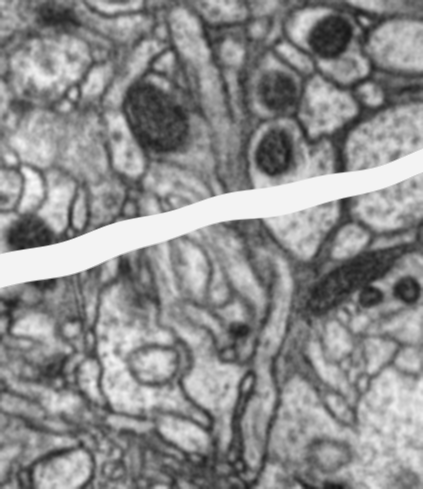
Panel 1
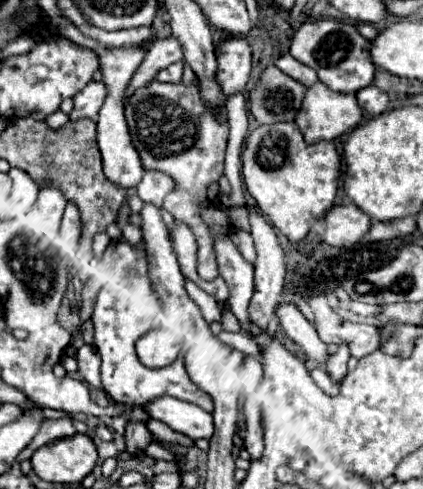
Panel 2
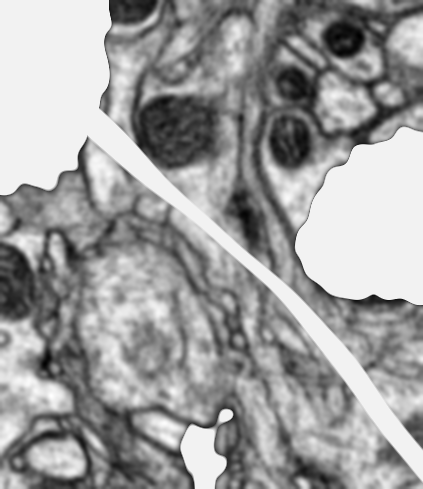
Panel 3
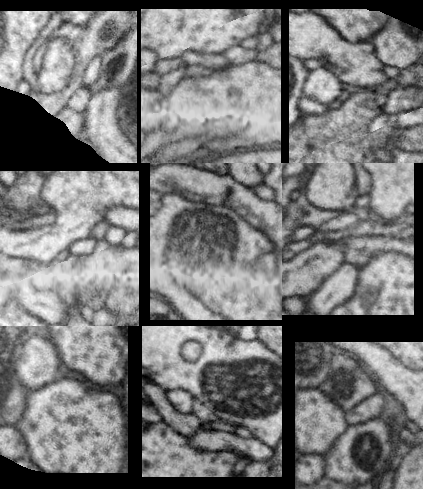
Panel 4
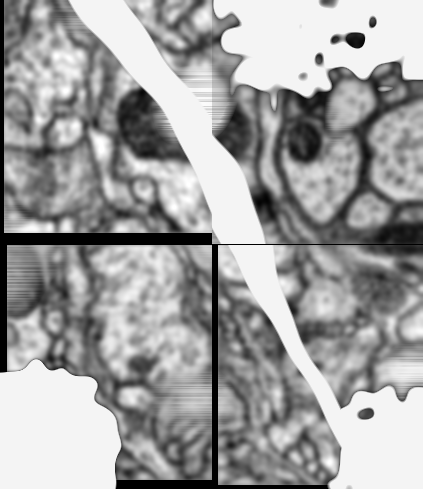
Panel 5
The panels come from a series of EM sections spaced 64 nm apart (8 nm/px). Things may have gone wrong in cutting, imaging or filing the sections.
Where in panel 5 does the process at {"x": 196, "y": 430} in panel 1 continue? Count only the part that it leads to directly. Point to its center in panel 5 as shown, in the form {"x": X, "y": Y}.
{"x": 130, "y": 398}

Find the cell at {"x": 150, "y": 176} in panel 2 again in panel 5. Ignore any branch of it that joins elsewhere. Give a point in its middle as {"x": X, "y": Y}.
{"x": 144, "y": 190}

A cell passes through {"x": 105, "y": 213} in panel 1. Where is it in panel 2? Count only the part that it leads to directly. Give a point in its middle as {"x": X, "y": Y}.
{"x": 68, "y": 158}

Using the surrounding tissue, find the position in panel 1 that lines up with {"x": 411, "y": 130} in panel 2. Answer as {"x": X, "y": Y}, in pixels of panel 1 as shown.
{"x": 410, "y": 124}

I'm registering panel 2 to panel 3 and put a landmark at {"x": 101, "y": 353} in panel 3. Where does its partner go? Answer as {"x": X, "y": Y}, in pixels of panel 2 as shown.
{"x": 114, "y": 350}

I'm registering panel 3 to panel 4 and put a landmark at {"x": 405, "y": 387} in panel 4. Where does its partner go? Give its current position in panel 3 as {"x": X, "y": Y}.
{"x": 270, "y": 18}

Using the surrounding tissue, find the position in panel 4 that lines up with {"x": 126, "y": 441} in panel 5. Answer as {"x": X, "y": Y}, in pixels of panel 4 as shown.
{"x": 305, "y": 260}

